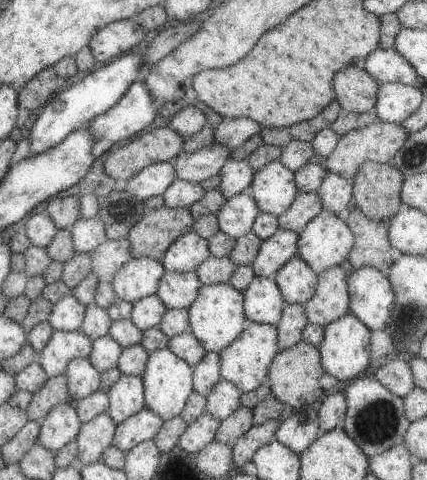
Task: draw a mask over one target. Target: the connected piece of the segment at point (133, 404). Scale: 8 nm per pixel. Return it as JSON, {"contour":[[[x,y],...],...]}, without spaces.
{"contour":[[[120,374],[107,392],[106,415],[115,424],[144,408],[141,376]]]}

